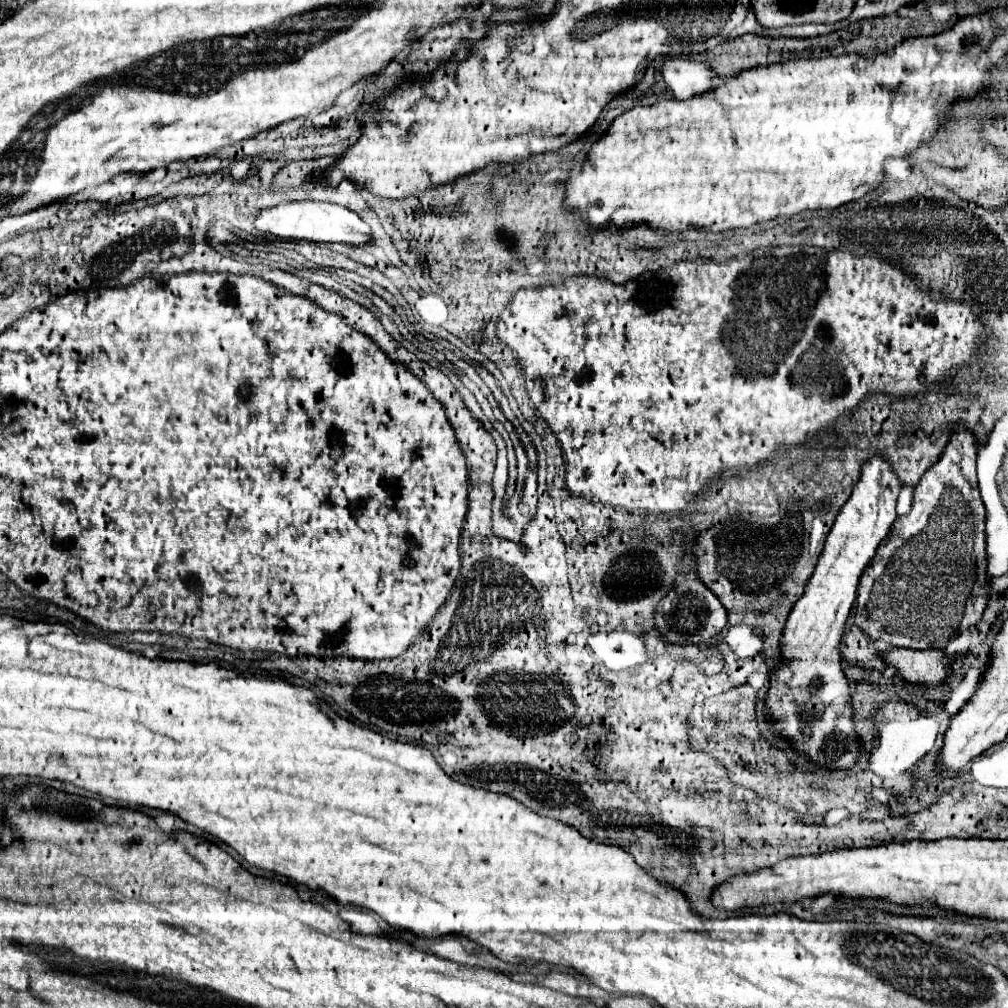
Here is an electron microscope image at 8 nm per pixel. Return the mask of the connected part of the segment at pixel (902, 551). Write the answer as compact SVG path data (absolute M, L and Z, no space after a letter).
M957 424L939 462L935 462L915 486L911 512L895 520L889 536L861 576L861 586L857 590L857 626L869 638L919 650L943 648L965 628L981 622L991 586L985 574L985 506L977 486L975 466L977 440L963 424Z

